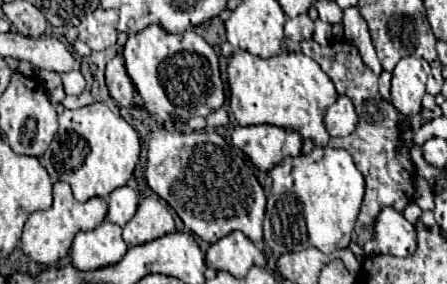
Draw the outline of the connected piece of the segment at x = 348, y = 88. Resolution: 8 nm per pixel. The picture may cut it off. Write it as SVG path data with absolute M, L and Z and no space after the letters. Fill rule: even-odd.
M343 39L333 41L327 47L319 47L315 51L315 57L317 57L319 65L323 67L323 71L333 79L337 93L347 95L353 101L355 113L359 117L355 131L347 137L331 137L329 147L349 151L357 169L365 177L365 197L363 197L361 213L357 217L355 235L353 235L353 241L362 246L373 235L373 225L375 225L377 213L383 207L393 207L395 211L401 213L413 201L415 165L409 157L411 147L401 139L401 127L409 125L411 121L407 115L403 115L399 109L395 109L389 101L385 101L379 95L377 75L371 71L371 67L367 67L363 63L363 59L353 43L343 41ZM409 187L411 187L411 195L409 195Z

